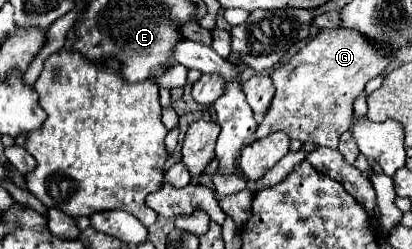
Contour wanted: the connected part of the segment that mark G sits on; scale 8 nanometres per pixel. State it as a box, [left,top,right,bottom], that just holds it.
[255,27,395,149]

